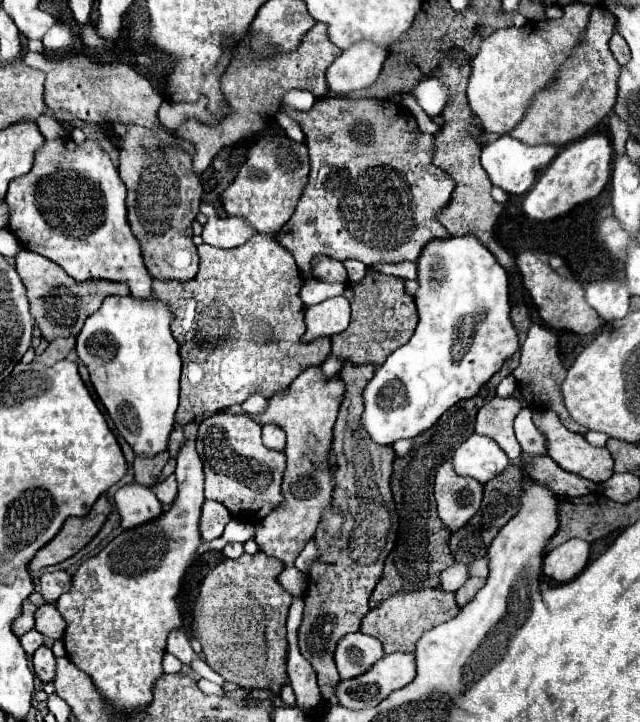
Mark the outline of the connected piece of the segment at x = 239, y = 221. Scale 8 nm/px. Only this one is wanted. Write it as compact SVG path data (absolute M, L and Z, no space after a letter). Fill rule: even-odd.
M202 205L202 213L208 215L208 223L204 225L202 239L208 245L232 249L242 245L252 237L252 225L248 225L242 217L216 217L216 213L210 211L210 207Z

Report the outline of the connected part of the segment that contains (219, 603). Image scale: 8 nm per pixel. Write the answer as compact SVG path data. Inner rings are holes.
M262 551L256 555L244 553L240 559L224 559L216 565L204 579L200 587L200 595L194 607L194 621L192 631L194 637L200 641L204 649L204 657L208 665L226 681L236 683L244 691L266 689L274 695L280 695L280 689L286 685L286 655L288 655L288 641L286 641L286 617L290 609L292 595L278 583L278 575L282 573L284 563L276 561L274 557L266 557Z

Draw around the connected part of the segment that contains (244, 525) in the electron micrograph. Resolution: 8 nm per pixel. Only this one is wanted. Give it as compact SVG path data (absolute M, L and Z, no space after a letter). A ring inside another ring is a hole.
M232 519L232 521L226 525L226 531L224 531L222 537L230 539L228 543L240 543L240 545L244 545L246 541L254 539L254 535L256 535L256 527L254 527L252 523Z

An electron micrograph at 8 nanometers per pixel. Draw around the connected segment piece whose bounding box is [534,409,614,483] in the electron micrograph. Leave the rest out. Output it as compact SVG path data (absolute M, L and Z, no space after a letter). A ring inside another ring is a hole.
M536 409L534 411L534 423L536 423L536 427L546 435L546 439L548 439L548 455L562 467L562 469L566 469L566 471L570 471L570 473L576 473L576 475L580 475L580 477L584 477L584 479L590 479L590 481L594 481L594 483L602 483L602 481L606 481L606 479L610 479L612 477L612 467L614 467L614 461L612 461L612 455L610 455L610 451L606 449L606 447L594 447L594 445L590 445L586 439L584 439L584 435L578 435L578 433L572 433L572 431L568 431L562 423L560 423L560 419L556 417L556 413L552 413L550 409L546 411L546 409Z

